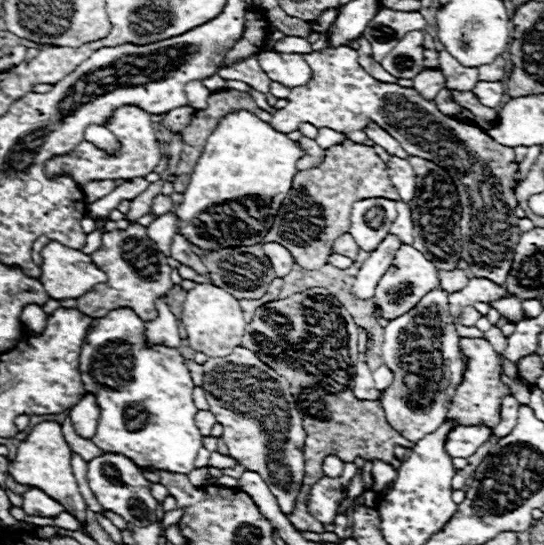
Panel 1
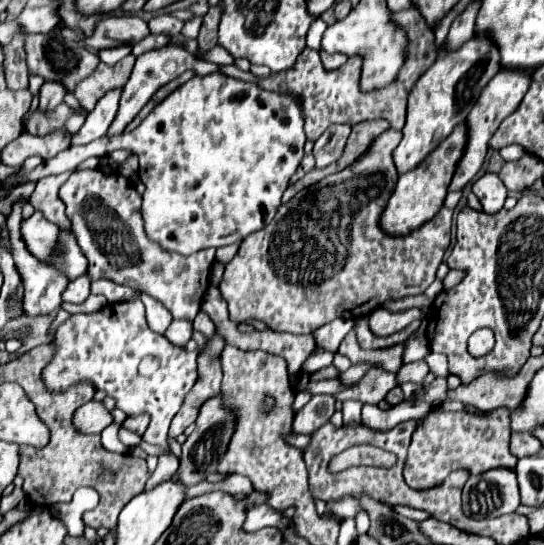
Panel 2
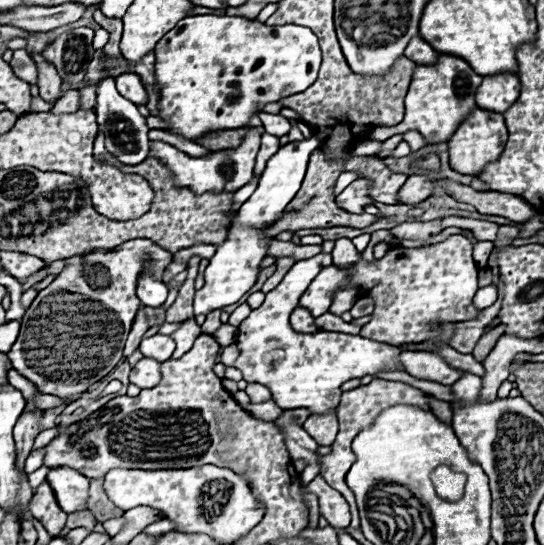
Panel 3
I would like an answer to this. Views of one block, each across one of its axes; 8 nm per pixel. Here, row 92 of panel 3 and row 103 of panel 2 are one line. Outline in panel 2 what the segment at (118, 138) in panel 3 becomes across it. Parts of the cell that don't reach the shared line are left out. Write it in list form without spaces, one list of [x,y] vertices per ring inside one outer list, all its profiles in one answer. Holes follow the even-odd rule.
[[[122,88],[106,92],[98,100],[96,108],[88,114],[88,118],[86,118],[84,126],[80,128],[80,132],[72,138],[72,144],[88,144],[92,140],[102,138],[108,132],[108,128],[110,128],[110,124],[114,120],[114,114],[118,112],[120,96],[122,96]]]

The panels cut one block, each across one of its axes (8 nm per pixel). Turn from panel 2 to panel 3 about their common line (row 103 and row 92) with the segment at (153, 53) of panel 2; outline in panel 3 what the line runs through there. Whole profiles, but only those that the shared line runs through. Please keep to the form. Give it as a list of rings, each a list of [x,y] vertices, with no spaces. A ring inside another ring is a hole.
[[[132,72],[120,74],[116,78],[116,86],[118,86],[118,92],[124,98],[128,98],[130,102],[134,102],[138,106],[144,106],[148,102],[148,94],[146,94],[146,90],[144,90],[138,74],[132,74]]]

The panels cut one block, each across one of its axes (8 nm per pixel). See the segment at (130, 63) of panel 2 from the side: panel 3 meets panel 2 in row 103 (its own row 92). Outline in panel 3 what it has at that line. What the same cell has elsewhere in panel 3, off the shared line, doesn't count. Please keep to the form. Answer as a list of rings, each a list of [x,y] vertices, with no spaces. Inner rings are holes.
[[[88,84],[80,88],[80,108],[88,108],[88,110],[96,108],[96,88],[98,84]]]

